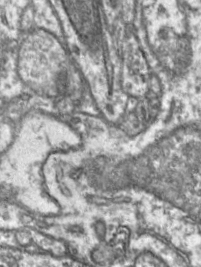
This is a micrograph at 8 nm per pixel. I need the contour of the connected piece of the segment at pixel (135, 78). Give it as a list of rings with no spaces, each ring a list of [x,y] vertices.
[[[132,28],[121,47],[122,87],[132,98],[140,99],[150,94],[151,71]]]

